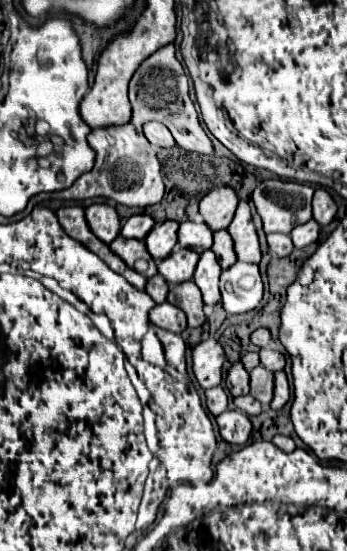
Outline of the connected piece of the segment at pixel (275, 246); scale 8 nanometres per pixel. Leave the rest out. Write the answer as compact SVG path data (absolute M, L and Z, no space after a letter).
M268 234L268 246L270 252L276 256L290 256L290 252L294 250L292 238L288 234Z

